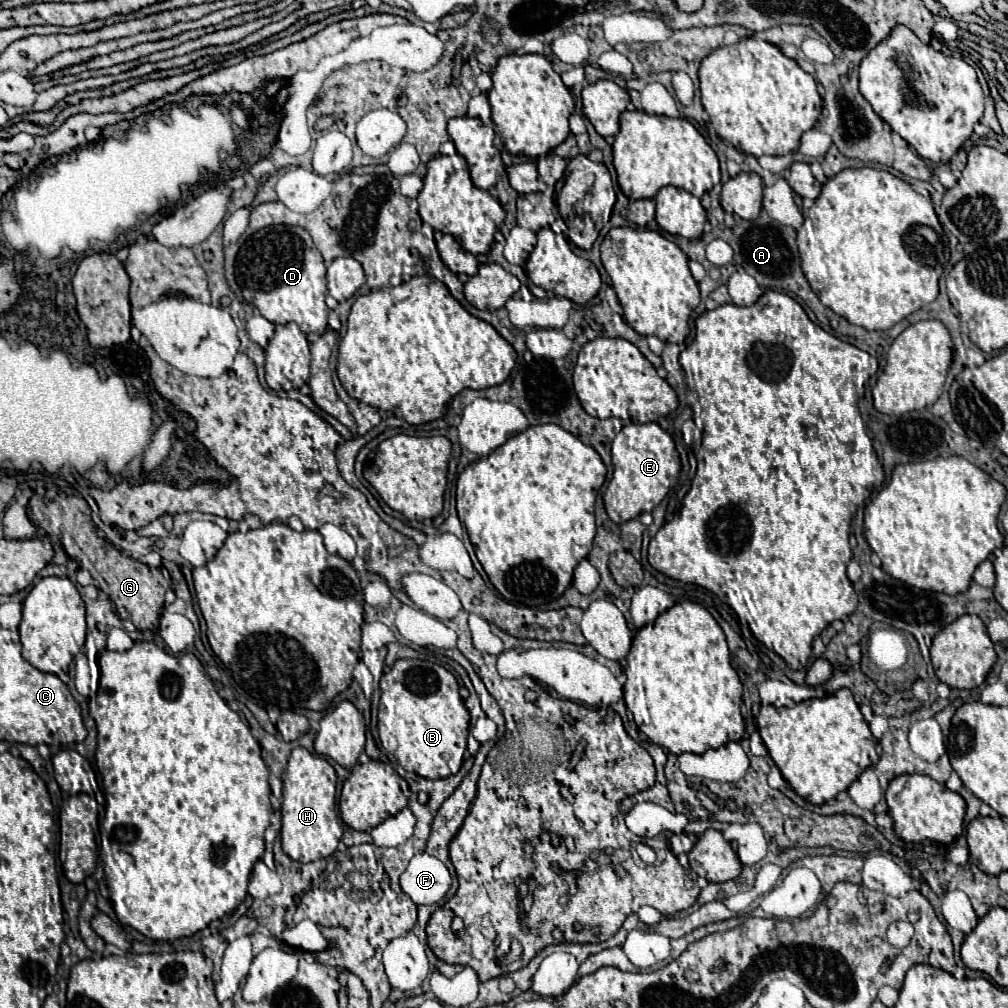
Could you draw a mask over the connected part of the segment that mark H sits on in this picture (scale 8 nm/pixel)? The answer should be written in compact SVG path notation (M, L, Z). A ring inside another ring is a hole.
M305 747L293 749L287 765L287 773L283 777L283 805L281 805L281 845L283 851L299 863L317 861L329 857L343 835L341 825L337 823L335 813L335 785L337 775L327 759L309 753Z

